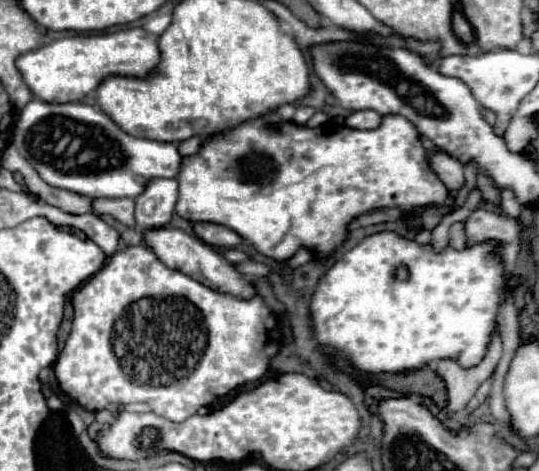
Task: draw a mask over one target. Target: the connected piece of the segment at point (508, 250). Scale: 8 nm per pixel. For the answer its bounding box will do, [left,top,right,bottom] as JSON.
[467,209,523,275]

